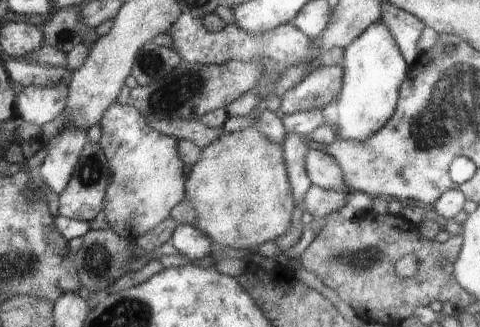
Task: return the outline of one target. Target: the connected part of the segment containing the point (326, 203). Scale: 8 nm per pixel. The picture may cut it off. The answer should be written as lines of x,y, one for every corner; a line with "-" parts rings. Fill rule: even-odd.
311,184
302,199
305,209
313,215
315,219
330,216
338,213
349,200
349,195
344,192
325,190

